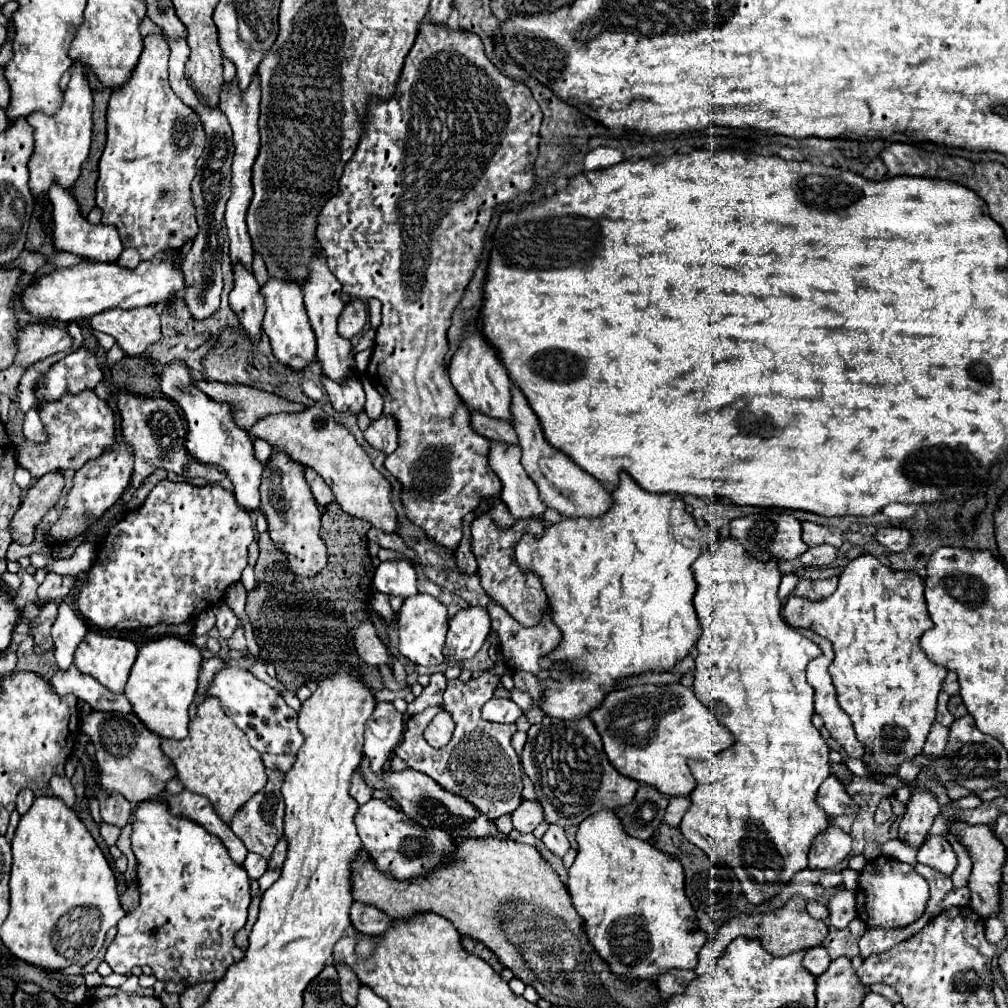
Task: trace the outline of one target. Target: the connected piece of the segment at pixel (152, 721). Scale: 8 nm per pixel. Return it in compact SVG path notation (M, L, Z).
M172 635L148 641L140 647L124 695L130 701L134 715L140 719L140 723L144 723L146 729L154 731L164 739L188 737L188 707L198 687L200 663L200 649Z

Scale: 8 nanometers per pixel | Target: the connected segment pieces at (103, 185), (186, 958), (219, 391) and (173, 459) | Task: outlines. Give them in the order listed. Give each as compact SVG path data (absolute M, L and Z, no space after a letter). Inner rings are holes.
M158 35L146 37L144 51L132 79L110 97L108 141L100 157L100 177L96 187L96 207L102 211L100 223L116 227L122 245L138 249L142 261L154 259L154 255L162 251L180 251L188 241L196 239L198 223L190 183L196 175L196 161L204 151L204 143L206 135L200 117L170 89L168 45Z
M144 801L142 805L138 805L136 809L136 819L134 819L134 825L132 825L132 849L134 849L134 855L136 855L136 861L138 861L138 867L136 867L136 873L138 873L138 891L140 891L140 905L130 911L124 919L120 919L120 923L116 925L118 933L116 933L116 939L110 943L108 951L106 951L106 963L112 967L114 973L130 973L132 967L144 967L144 965L150 965L152 971L154 971L154 977L162 983L166 981L174 981L174 983L186 983L186 987L190 985L196 985L196 983L206 983L206 981L220 981L226 973L226 969L240 961L244 957L244 949L236 947L234 943L234 935L246 925L246 917L248 917L248 905L250 905L250 879L248 879L248 873L244 871L242 865L234 863L226 851L226 847L220 843L218 837L210 835L208 831L204 831L204 827L196 825L194 821L190 819L184 819L184 817L176 817L168 811L168 805L166 803L154 803L154 801Z
M198 381L196 387L206 393L210 399L218 403L228 403L232 407L232 419L238 427L248 429L256 419L270 413L296 413L306 409L298 403L288 403L286 399L278 399L276 395L268 395L264 391L256 391L254 387L236 387L216 381Z
M118 393L118 409L122 417L122 433L124 441L134 449L134 473L132 473L132 487L138 489L142 481L152 475L156 469L174 471L180 477L202 477L210 483L224 479L224 473L212 465L204 465L196 461L186 449L186 429L178 407L174 401L162 399L148 399L138 397L132 393ZM158 413L158 415L156 415Z

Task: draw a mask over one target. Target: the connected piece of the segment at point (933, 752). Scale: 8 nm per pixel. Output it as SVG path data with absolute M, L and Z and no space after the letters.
M934 723L932 729L930 729L930 735L926 739L926 745L924 745L924 757L926 759L936 759L936 757L944 755L946 741L948 741L948 727L944 727L940 723Z

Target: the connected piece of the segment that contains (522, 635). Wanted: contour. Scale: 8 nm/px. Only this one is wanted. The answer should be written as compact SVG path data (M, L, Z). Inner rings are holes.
M490 603L488 613L492 617L492 629L500 637L506 665L512 671L530 671L534 675L540 673L540 659L544 659L544 655L548 655L548 651L554 651L560 643L560 629L552 623L552 619L548 619L548 613L544 613L544 619L536 627L530 627L530 629L520 627L502 607L496 607L496 603Z

